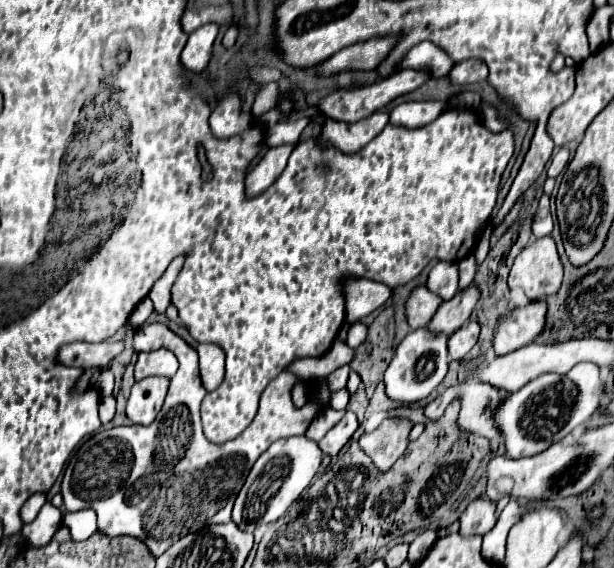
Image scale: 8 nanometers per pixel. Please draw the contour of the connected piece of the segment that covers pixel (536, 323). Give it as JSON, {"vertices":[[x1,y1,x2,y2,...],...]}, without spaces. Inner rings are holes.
{"vertices":[[534,301,534,305,516,307,508,319,502,319,494,337,494,353,512,353,544,333,546,327,546,301]]}

